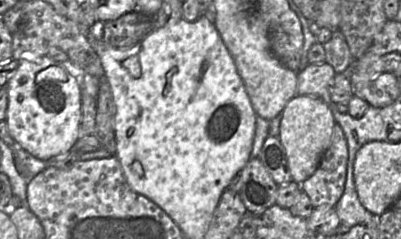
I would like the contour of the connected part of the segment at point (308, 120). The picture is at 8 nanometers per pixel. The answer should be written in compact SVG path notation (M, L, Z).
M297 94L287 102L282 111L279 139L286 151L288 166L293 181L301 184L316 171L322 155L331 144L335 123L330 106L319 97Z

